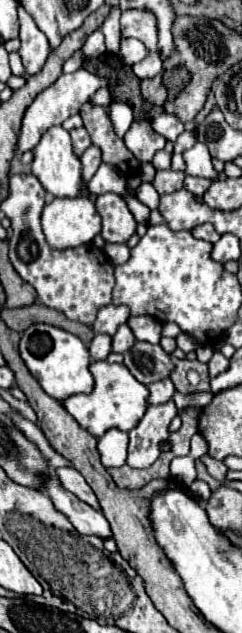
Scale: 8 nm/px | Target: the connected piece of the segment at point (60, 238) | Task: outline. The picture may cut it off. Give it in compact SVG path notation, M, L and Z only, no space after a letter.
M63 197L43 207L41 225L53 249L67 249L91 243L101 231L101 217L87 197Z

